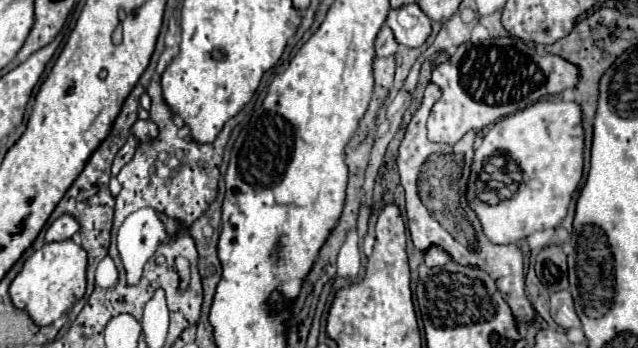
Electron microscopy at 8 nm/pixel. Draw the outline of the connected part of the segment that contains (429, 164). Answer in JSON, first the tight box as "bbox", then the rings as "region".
{"bbox":[397,86,535,326],"region":[[[427,86],[423,94],[423,102],[413,114],[405,136],[399,146],[397,166],[401,174],[401,184],[407,196],[407,226],[411,232],[411,240],[419,250],[427,250],[429,246],[441,246],[449,256],[461,266],[475,266],[485,270],[497,284],[497,290],[509,304],[515,320],[523,326],[533,324],[535,310],[525,296],[525,270],[523,270],[523,254],[515,244],[495,246],[489,242],[479,222],[475,220],[473,210],[465,202],[465,188],[469,178],[469,166],[473,158],[473,142],[475,132],[467,134],[455,146],[433,144],[427,140],[426,123],[431,106],[439,100],[439,90],[435,86]]]}

